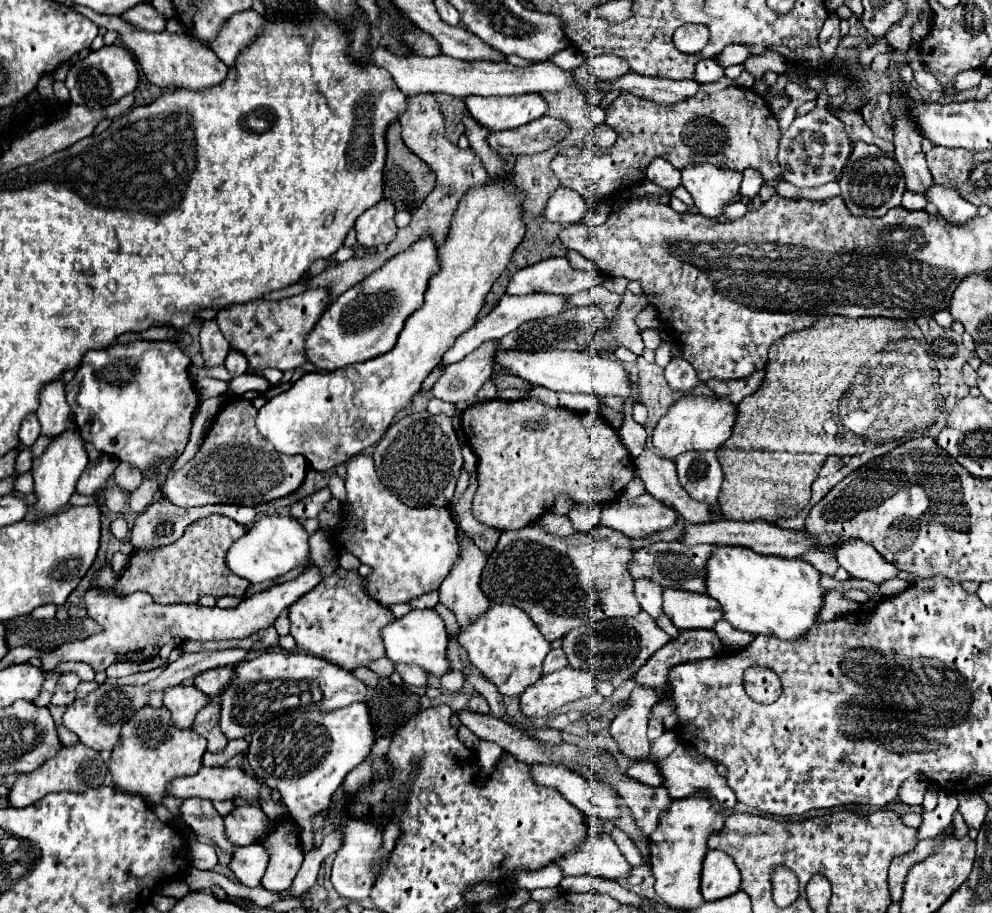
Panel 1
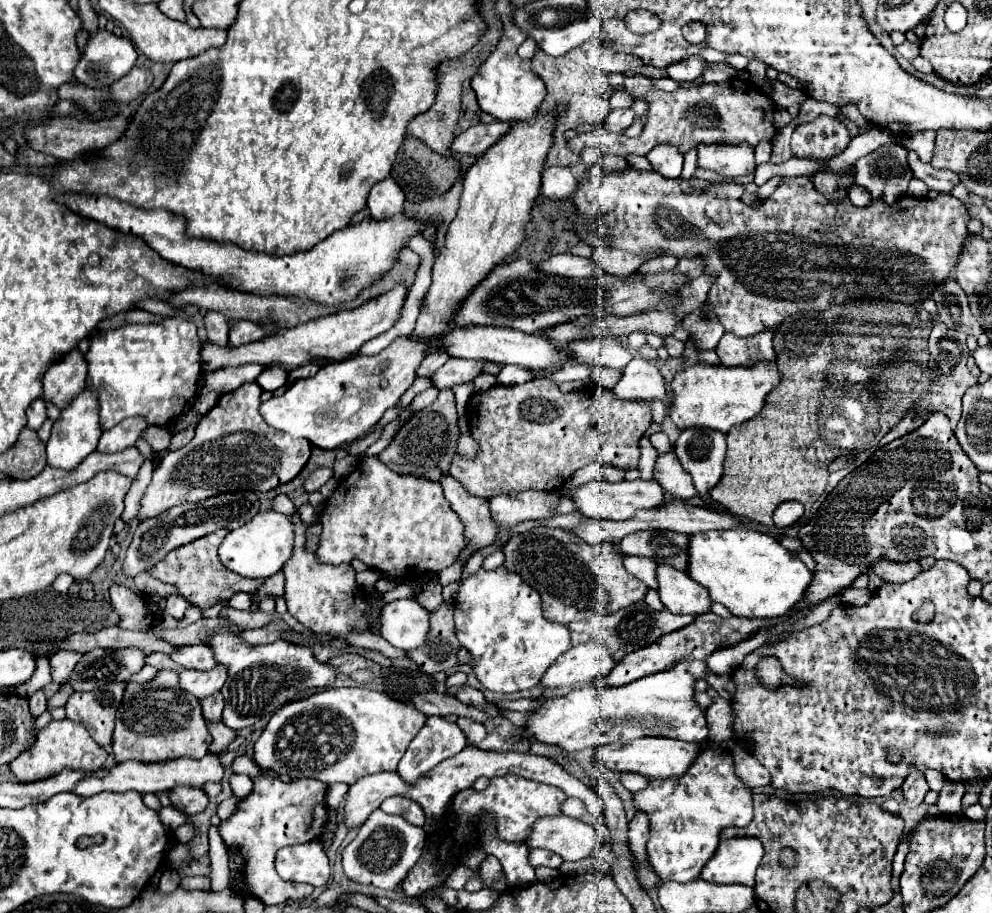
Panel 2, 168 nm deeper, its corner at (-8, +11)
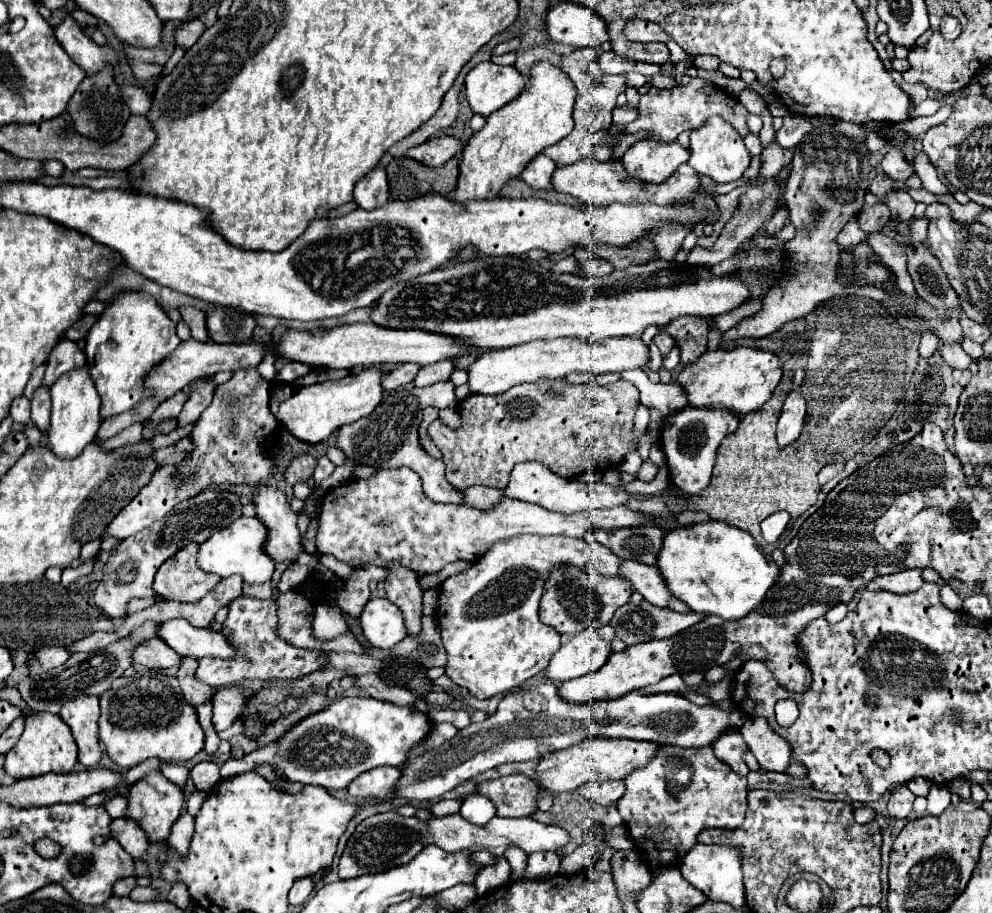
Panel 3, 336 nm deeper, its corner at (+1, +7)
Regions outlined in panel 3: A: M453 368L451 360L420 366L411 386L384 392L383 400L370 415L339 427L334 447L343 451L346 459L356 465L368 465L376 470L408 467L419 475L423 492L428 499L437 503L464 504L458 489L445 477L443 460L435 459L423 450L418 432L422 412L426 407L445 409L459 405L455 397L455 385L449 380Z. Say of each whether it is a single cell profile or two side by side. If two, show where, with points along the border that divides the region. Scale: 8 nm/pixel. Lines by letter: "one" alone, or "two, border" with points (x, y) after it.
A: two, border (448, 380), (419, 387), (412, 385)

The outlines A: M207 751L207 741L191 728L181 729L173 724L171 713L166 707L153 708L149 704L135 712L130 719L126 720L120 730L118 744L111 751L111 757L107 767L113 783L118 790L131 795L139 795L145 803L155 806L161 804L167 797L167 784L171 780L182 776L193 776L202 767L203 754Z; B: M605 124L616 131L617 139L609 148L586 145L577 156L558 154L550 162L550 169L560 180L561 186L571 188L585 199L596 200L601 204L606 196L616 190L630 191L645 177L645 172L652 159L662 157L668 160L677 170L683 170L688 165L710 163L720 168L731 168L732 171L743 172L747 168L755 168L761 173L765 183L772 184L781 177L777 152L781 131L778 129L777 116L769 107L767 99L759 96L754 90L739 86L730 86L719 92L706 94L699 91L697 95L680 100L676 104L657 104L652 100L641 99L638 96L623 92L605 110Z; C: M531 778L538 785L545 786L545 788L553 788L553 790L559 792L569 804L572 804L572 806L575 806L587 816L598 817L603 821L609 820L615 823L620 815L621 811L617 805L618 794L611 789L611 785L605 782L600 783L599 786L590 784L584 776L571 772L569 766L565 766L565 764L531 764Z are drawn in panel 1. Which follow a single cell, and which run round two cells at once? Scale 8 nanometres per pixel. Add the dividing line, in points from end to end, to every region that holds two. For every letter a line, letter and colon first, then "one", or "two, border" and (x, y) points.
A: one
B: one
C: one

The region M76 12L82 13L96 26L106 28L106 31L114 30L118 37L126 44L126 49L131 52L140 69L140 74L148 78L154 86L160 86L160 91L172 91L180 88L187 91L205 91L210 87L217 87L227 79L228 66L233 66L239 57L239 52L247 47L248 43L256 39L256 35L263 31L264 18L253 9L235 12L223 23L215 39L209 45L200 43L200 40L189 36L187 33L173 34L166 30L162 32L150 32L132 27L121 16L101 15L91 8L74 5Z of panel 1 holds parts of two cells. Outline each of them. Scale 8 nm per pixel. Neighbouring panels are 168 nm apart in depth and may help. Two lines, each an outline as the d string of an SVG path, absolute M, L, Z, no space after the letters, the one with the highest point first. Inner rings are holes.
M74 5L76 12L82 13L96 26L106 28L106 31L114 30L118 37L126 44L126 49L131 52L140 69L140 74L148 78L154 86L160 86L160 91L172 91L180 88L187 91L205 91L210 87L217 87L227 79L228 66L224 64L209 45L200 43L200 40L189 36L187 33L173 34L166 30L162 32L150 32L132 27L121 16L101 15L91 8Z
M253 9L235 12L235 15L223 23L215 39L209 43L209 48L224 64L233 66L239 57L239 52L263 31L263 24L265 24L263 16Z

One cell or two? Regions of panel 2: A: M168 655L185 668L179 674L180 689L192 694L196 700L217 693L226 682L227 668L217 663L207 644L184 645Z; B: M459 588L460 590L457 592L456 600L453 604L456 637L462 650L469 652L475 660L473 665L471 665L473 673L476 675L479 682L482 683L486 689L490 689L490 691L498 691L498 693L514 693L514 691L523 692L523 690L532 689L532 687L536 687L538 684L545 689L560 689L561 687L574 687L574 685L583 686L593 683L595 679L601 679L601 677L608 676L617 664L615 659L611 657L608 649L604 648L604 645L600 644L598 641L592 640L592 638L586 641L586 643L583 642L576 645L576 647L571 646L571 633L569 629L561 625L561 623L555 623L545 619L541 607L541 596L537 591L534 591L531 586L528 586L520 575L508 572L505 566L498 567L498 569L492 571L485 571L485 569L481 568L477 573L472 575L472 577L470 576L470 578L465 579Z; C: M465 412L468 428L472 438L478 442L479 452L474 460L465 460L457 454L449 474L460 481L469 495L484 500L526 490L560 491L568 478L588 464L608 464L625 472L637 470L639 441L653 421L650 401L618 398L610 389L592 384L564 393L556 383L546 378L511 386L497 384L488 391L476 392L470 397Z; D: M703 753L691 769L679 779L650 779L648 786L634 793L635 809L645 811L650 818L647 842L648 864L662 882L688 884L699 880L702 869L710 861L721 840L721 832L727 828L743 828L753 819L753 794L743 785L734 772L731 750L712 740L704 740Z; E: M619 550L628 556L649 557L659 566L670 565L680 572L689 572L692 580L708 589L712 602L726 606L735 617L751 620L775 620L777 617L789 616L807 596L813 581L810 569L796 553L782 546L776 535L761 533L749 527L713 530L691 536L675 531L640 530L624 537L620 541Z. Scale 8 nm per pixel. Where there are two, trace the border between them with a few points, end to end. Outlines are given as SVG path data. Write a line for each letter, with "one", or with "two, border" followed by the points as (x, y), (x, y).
A: two, border (219, 664), (208, 671), (194, 668), (185, 669)
B: two, border (571, 646), (543, 673), (538, 681), (539, 683)
C: one
D: one
E: two, border (691, 536), (688, 544), (689, 571)

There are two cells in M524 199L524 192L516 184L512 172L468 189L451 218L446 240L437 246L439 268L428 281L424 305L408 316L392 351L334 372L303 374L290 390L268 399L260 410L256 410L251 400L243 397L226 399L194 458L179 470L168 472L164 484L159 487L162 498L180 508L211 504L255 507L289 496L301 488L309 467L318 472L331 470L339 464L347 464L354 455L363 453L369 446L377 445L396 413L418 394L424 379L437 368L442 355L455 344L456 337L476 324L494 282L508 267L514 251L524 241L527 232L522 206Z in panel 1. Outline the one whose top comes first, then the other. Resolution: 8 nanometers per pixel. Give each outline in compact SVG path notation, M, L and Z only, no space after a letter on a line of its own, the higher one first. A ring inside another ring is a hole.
M512 172L468 189L451 218L451 228L446 240L437 246L439 268L428 281L424 305L408 316L392 351L334 372L314 371L303 374L290 390L268 399L258 410L255 424L260 435L270 441L280 454L304 456L309 467L318 472L334 469L342 463L347 464L354 455L363 453L369 446L377 445L396 413L418 394L424 379L437 368L442 355L455 344L456 337L476 324L477 316L494 282L508 267L514 251L524 241L527 232L525 210L522 206L524 199L524 192L516 184Z
M233 397L226 399L225 403L223 404L223 408L220 409L218 415L216 416L214 422L210 425L210 429L202 441L200 445L200 449L196 452L194 458L190 460L187 464L184 464L182 468L176 470L175 472L168 472L164 484L159 487L159 493L161 494L162 498L168 500L168 502L172 502L176 506L180 506L180 508L191 508L191 507L202 507L211 504L236 504L239 506L250 506L255 507L258 504L274 501L276 499L289 496L292 492L301 488L301 485L304 483L307 469L309 469L309 462L306 461L304 456L301 455L287 455L287 454L280 454L280 452L274 449L273 444L270 441L265 440L264 437L260 435L259 430L256 428L255 418L258 414L258 410L254 407L251 400L247 400L243 397Z

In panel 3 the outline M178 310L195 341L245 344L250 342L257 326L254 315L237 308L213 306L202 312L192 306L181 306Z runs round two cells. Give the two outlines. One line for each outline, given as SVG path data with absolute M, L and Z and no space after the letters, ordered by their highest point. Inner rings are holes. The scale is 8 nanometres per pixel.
M192 306L178 307L181 319L191 330L191 337L195 341L207 342L209 336L206 330L206 317L204 312Z
M213 306L204 312L209 340L220 344L250 342L256 328L255 316L241 309Z

